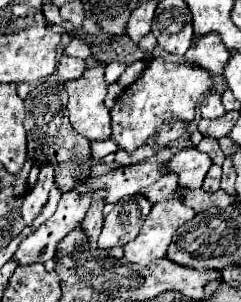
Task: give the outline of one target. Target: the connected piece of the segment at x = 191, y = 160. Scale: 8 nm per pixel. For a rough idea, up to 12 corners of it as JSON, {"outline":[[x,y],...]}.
{"outline":[[196,147],[170,159],[166,173],[176,173],[178,185],[200,183],[212,159]]}

